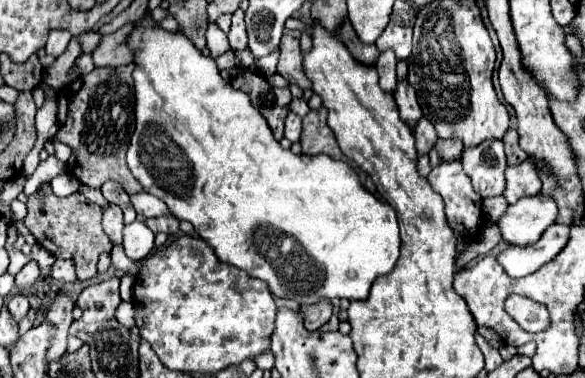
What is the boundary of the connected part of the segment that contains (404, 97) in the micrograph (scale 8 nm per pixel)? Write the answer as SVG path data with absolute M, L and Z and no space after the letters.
M398 81L394 99L396 99L396 105L398 105L398 109L400 109L400 117L404 119L404 123L406 123L410 129L414 129L416 121L420 121L420 117L422 117L422 109L420 109L420 105L418 105L416 91L412 89L412 85L410 85L408 81Z

